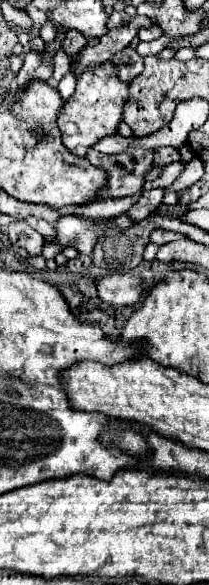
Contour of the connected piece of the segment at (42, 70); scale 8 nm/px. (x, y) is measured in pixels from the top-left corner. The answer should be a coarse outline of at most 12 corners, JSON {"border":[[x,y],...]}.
{"border":[[30,50],[16,76],[18,90],[30,78],[52,78],[52,58],[48,50]]}

